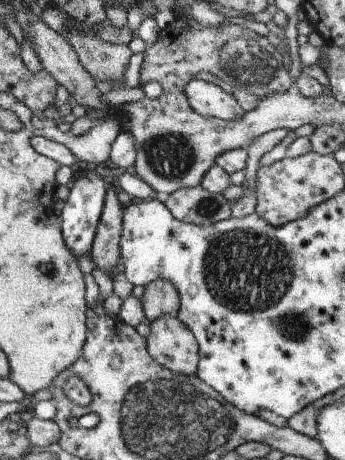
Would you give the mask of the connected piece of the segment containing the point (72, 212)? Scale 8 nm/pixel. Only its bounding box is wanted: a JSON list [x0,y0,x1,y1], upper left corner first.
[60,170,109,259]

